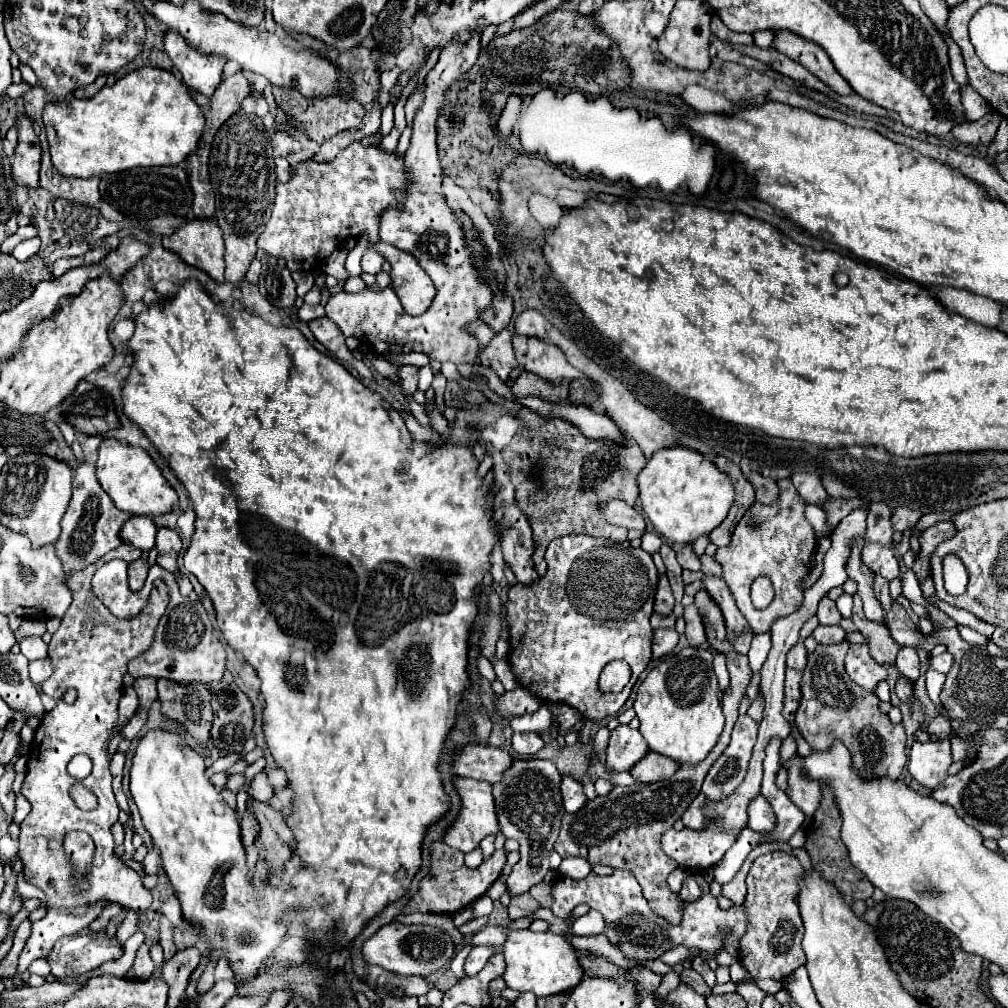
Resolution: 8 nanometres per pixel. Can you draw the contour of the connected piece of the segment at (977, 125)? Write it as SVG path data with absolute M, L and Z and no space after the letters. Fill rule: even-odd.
M992 111L985 114L981 120L977 122L967 122L967 124L959 124L955 126L951 132L959 142L965 144L983 144L989 146L989 142L993 140L997 129L1000 125L1002 116L998 112Z

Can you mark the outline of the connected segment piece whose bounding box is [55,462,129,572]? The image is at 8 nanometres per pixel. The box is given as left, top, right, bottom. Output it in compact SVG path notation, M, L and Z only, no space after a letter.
M93 462L79 464L73 476L73 498L63 516L63 532L59 542L55 544L55 550L59 552L59 558L63 560L63 570L71 572L71 570L85 568L87 564L97 562L105 552L117 548L121 544L119 530L127 518L129 514L119 510L109 498L109 494L97 482L95 464Z

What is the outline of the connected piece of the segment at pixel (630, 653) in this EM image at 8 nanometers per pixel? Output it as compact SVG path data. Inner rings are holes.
M563 536L563 538L555 538L547 546L545 560L547 560L547 572L545 572L545 576L537 578L533 584L515 584L509 590L509 598L507 598L507 604L505 604L507 626L509 626L509 654L507 654L507 662L509 662L511 672L517 678L517 682L523 688L527 688L533 696L541 698L545 704L561 704L561 702L565 702L565 704L577 708L579 712L587 714L587 718L603 720L603 718L613 716L613 714L617 714L621 710L621 706L627 702L627 698L631 694L633 684L637 682L639 674L647 668L647 664L651 660L653 628L649 624L649 616L653 612L653 598L655 598L655 588L657 588L657 568L653 564L651 556L645 550L633 548L629 542L615 544L611 540L591 540L589 536ZM611 660L625 660L631 666L631 680L629 680L629 684L619 693L605 693L597 688L599 674L601 674L603 666L607 662L611 662Z

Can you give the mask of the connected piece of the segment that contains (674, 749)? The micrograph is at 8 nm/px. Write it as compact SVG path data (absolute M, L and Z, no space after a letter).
M685 648L675 656L667 656L667 660L655 666L637 688L633 708L641 722L639 732L651 750L679 764L697 764L715 746L725 724L719 694L711 650Z

